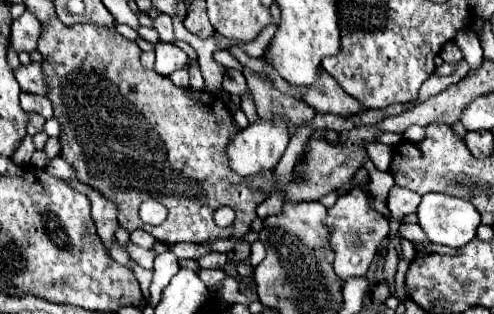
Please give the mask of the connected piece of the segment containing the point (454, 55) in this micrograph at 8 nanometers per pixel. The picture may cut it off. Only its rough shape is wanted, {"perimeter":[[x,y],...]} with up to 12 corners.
{"perimeter":[[454,42],[442,48],[440,56],[446,64],[458,64],[462,54]]}

